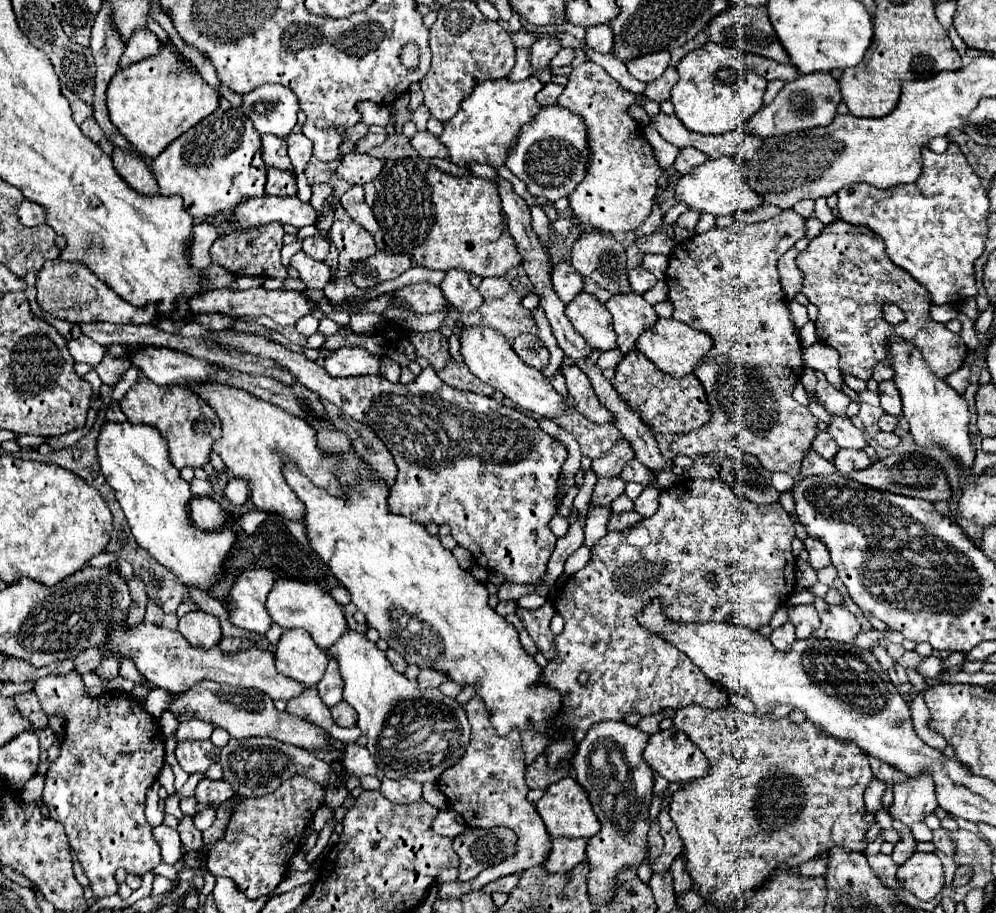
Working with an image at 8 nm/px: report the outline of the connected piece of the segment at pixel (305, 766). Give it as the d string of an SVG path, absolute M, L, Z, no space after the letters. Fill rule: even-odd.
M273 738L229 740L227 746L223 746L223 750L221 750L221 760L219 762L223 766L225 780L233 786L235 792L241 794L241 798L265 796L269 792L275 792L275 788L279 788L279 784L283 780L293 778L295 774L303 774L309 780L315 780L315 782L327 786L329 774L331 774L331 766L321 762L311 752L307 752L303 748L297 748L297 746L291 746L291 744L277 742Z

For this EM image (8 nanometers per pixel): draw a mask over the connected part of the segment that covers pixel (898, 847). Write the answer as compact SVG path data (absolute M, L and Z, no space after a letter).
M893 820L893 828L901 834L901 840L895 844L895 850L891 854L893 862L895 864L903 864L907 858L911 858L911 854L915 854L915 846L917 846L917 840L913 838L913 834L909 832L909 828L905 824L899 824L897 820Z

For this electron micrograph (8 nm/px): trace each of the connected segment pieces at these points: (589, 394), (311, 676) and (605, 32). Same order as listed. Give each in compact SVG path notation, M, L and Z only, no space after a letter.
M569 364L561 368L563 376L565 376L565 384L569 390L569 396L575 400L575 410L579 414L583 414L587 420L595 422L595 424L605 424L605 422L613 422L611 412L601 406L601 402L597 400L591 382L587 378L585 372L579 372L577 366Z
M285 630L275 646L277 670L305 686L315 686L323 678L327 662L327 652L303 630Z
M603 24L603 26L591 26L591 28L587 28L585 42L595 52L607 54L607 52L613 50L613 30L607 24Z

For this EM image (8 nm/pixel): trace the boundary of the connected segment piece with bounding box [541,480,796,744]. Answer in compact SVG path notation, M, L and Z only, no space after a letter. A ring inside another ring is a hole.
M681 480L675 486L671 486L667 490L661 490L661 494L659 494L659 510L651 518L645 518L639 524L635 524L633 528L627 528L627 530L621 530L621 532L607 532L591 548L591 560L589 560L589 564L585 568L581 568L579 572L575 572L571 578L567 578L563 582L563 586L557 590L557 594L555 594L555 608L565 618L565 628L563 628L563 632L555 640L557 642L557 658L551 660L541 670L541 682L547 684L547 686L551 686L551 688L555 688L561 694L561 712L559 712L559 716L555 720L551 720L547 732L555 734L555 732L569 732L571 730L573 732L573 742L579 744L585 738L587 730L593 724L599 724L603 720L623 720L629 712L639 712L641 716L649 716L649 714L661 712L665 708L675 708L677 710L677 708L683 708L683 706L689 706L689 704L699 704L699 706L705 706L705 708L721 708L723 704L727 704L729 694L723 692L721 688L713 686L703 676L703 672L699 670L699 666L695 666L691 660L687 660L687 656L683 652L679 652L675 646L667 644L665 640L661 640L653 632L641 628L637 624L637 614L643 608L647 608L653 598L659 598L661 604L663 604L663 608L665 608L665 614L671 620L677 620L677 622L709 622L709 620L715 620L715 622L731 622L731 624L747 626L751 630L759 630L763 624L769 624L769 620L775 614L775 610L781 604L785 604L785 600L789 598L789 594L795 590L796 559L791 548L793 538L795 538L793 520L783 510L781 504L771 504L771 506L759 508L759 506L755 506L755 504L751 504L751 502L735 496L735 492L725 482L721 482L721 480ZM709 572L715 574L715 580L717 580L715 586L711 586L711 584L705 582L705 574L709 574ZM581 672L589 674L587 684L579 684L577 682L577 676Z

